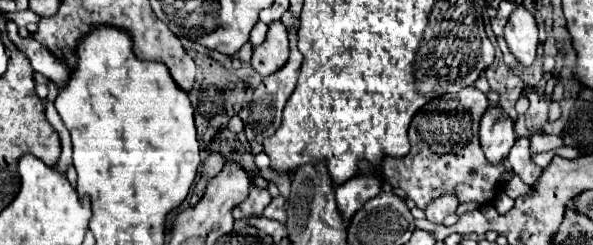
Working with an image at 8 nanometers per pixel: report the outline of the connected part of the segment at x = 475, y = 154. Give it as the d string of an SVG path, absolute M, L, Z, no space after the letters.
M476 86L464 88L460 94L444 96L444 110L440 110L438 98L426 104L412 120L408 136L410 136L410 154L404 158L384 158L382 160L382 180L392 186L392 190L400 190L406 198L412 198L418 208L426 208L434 198L444 192L454 192L462 202L478 202L488 204L494 200L498 190L498 180L506 172L504 164L492 166L486 164L482 156L478 126L488 110L486 94Z

